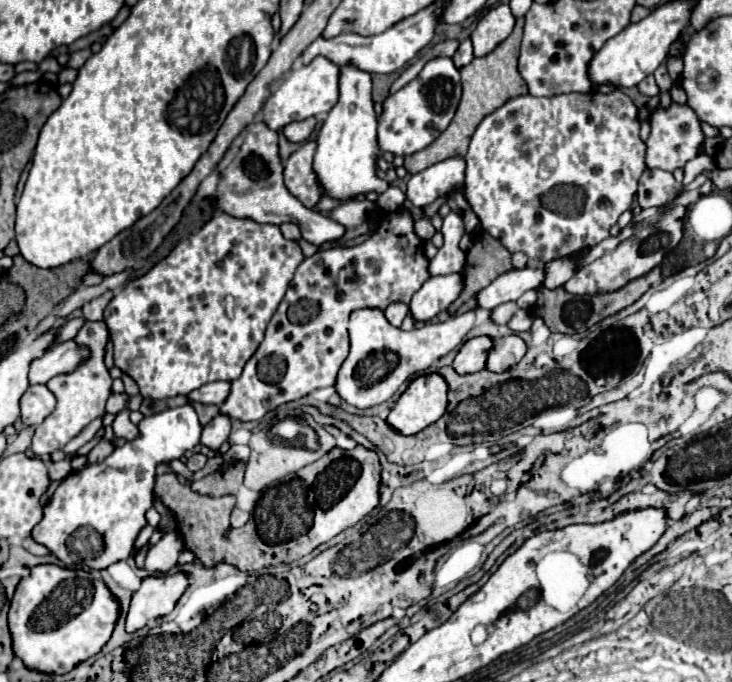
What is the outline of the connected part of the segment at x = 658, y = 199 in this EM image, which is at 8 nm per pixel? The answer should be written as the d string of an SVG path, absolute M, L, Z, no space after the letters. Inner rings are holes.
M646 170L640 178L638 186L638 204L640 208L662 206L672 200L672 192L676 190L676 180L672 172L664 170Z

